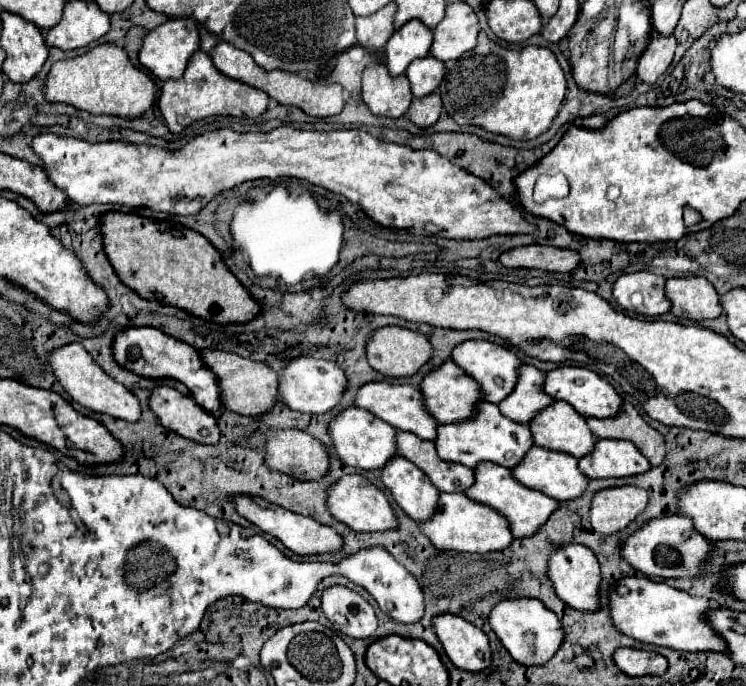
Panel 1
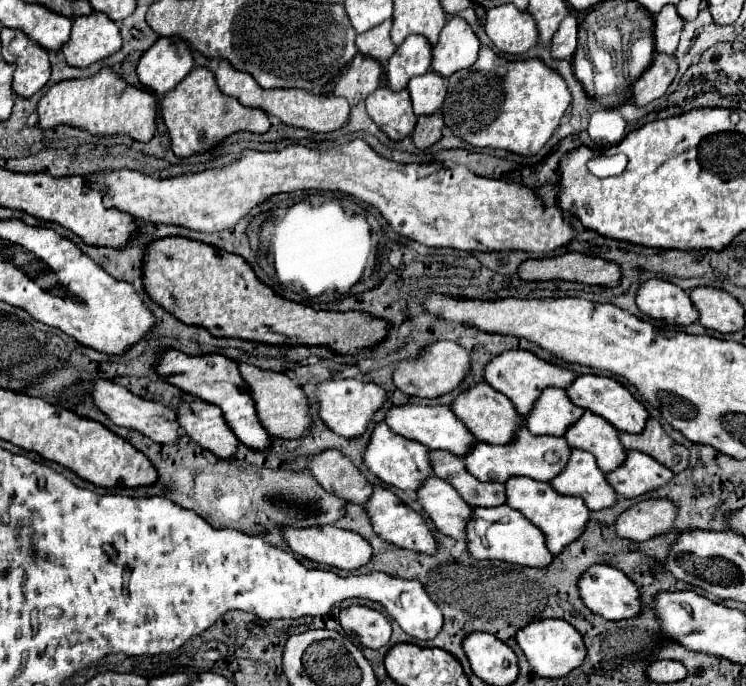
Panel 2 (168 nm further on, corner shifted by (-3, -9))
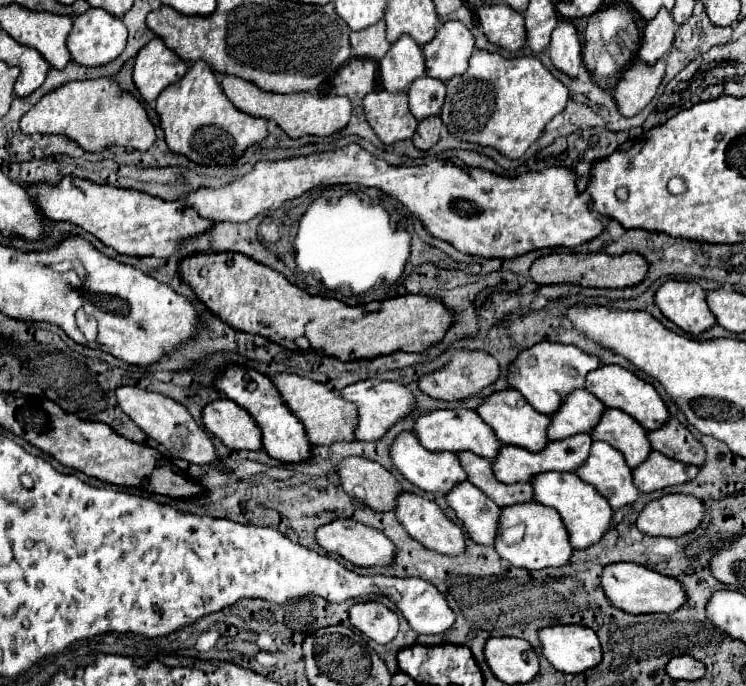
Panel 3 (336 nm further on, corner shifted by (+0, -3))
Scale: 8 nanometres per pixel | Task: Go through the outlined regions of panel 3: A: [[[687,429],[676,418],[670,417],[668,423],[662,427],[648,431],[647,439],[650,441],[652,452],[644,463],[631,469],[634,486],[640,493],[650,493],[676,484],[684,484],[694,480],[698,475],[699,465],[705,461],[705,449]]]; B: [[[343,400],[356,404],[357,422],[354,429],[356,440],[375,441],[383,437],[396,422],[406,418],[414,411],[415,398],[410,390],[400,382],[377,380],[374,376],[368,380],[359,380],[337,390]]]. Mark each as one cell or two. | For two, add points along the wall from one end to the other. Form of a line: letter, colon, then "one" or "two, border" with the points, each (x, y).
A: two, border (652, 451), (660, 451), (668, 457), (698, 467)
B: one

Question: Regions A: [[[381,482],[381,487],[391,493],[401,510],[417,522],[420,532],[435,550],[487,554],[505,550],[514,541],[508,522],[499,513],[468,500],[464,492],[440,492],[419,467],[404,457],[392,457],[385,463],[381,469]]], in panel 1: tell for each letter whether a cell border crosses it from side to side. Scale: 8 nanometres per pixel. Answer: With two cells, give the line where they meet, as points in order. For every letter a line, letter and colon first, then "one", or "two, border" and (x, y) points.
A: two, border (440, 492), (435, 500), (435, 509), (429, 516), (417, 522)

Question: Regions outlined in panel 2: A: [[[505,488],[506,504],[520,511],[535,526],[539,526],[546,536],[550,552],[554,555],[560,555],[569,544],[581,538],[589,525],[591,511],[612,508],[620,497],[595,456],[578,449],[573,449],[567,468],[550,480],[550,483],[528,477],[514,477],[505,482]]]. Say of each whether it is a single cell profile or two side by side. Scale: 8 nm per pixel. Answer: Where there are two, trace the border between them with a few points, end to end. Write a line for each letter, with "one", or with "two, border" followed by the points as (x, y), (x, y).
A: two, border (549, 484), (559, 493), (577, 495), (583, 500), (590, 511)

